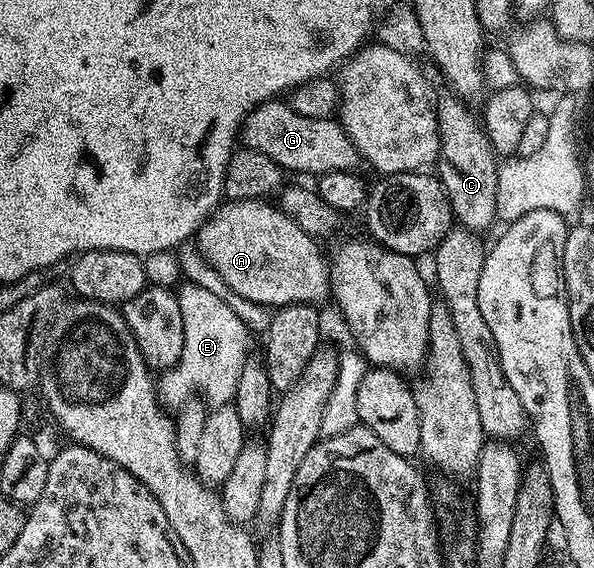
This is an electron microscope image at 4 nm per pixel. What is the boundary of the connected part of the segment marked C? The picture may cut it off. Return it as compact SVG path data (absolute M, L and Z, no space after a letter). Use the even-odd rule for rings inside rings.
M448 95L436 102L437 122L441 136L441 155L435 166L436 176L445 189L449 206L453 208L453 215L458 226L482 231L495 225L497 212L495 211L495 183L497 182L498 158L495 156L491 143L485 134L485 126L481 124L478 114L469 110L470 106L456 95Z

